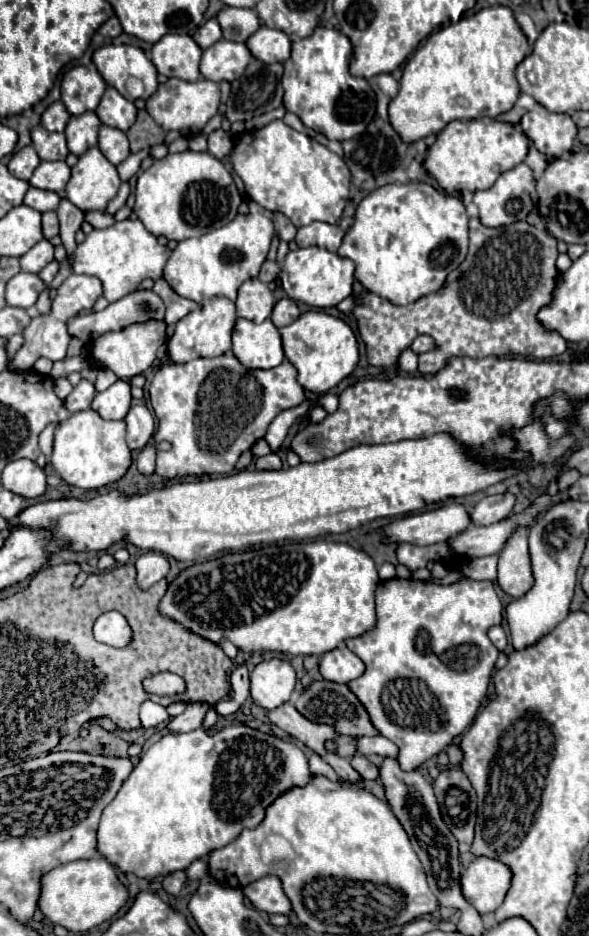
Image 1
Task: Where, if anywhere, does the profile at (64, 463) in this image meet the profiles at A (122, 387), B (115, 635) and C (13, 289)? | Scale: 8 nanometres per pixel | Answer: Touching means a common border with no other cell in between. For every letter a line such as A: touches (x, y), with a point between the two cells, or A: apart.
A: touches (102, 417)
B: apart
C: apart

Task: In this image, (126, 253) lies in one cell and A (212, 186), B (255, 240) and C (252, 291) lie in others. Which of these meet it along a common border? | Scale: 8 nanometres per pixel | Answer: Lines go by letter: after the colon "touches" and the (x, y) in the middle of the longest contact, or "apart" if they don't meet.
A: touches (146, 228)
B: touches (165, 263)
C: apart

